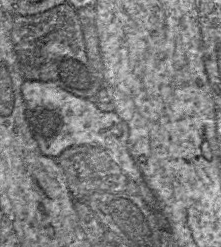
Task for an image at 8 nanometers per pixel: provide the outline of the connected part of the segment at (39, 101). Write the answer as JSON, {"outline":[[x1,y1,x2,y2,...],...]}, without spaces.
{"outline":[[25,80,21,86,21,93,32,135,43,155,56,159,66,149,81,145,104,149,120,166,123,173,138,186,138,195,157,218,161,207,128,151,128,125,114,111,102,112,93,99,77,97,53,82]]}

